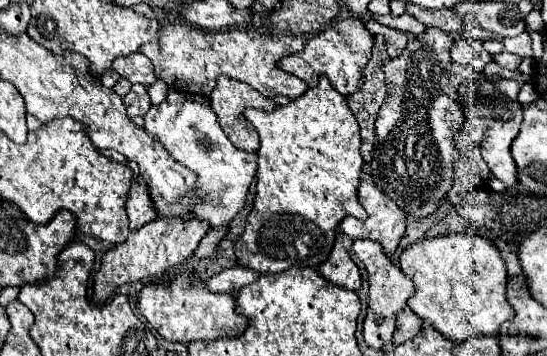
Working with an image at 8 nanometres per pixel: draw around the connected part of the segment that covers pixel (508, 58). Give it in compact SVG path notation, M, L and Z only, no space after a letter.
M507 51L493 55L493 59L495 59L495 63L499 63L503 69L509 69L509 71L517 71L517 69L519 69L519 63L521 63L521 57L519 57L519 55L513 55L513 53L507 53Z

